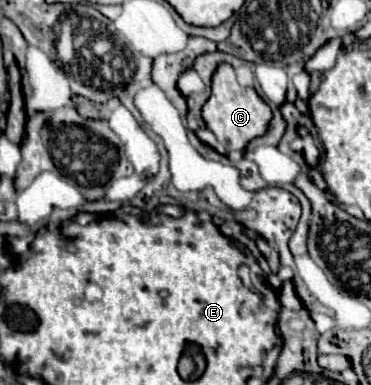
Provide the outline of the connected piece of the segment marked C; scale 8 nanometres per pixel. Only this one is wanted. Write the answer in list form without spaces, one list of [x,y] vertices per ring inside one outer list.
[[[218,66],[214,72],[212,80],[212,96],[202,108],[202,118],[206,120],[206,126],[216,134],[218,142],[230,152],[242,152],[246,146],[268,132],[270,120],[272,120],[272,110],[270,106],[258,96],[254,88],[244,88],[236,80],[236,72],[232,66]]]

